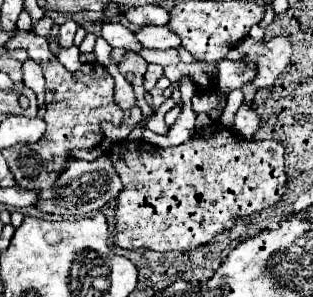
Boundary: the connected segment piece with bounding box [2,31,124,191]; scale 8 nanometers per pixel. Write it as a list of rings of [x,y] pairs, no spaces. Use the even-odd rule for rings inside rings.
[[[16,31],[14,37],[8,39],[6,49],[26,49],[30,59],[34,59],[46,77],[46,115],[44,121],[48,125],[44,137],[34,145],[14,145],[2,151],[6,157],[10,171],[14,173],[18,187],[22,189],[48,189],[62,169],[68,165],[68,151],[72,149],[92,149],[102,139],[104,133],[100,129],[102,121],[110,121],[114,125],[120,125],[124,119],[122,109],[114,101],[114,79],[106,69],[98,63],[84,63],[80,71],[70,73],[64,69],[64,65],[50,53],[48,41],[44,37],[38,37],[34,31]]]

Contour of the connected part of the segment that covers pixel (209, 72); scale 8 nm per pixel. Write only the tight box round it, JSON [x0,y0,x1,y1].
[164,63,216,89]

